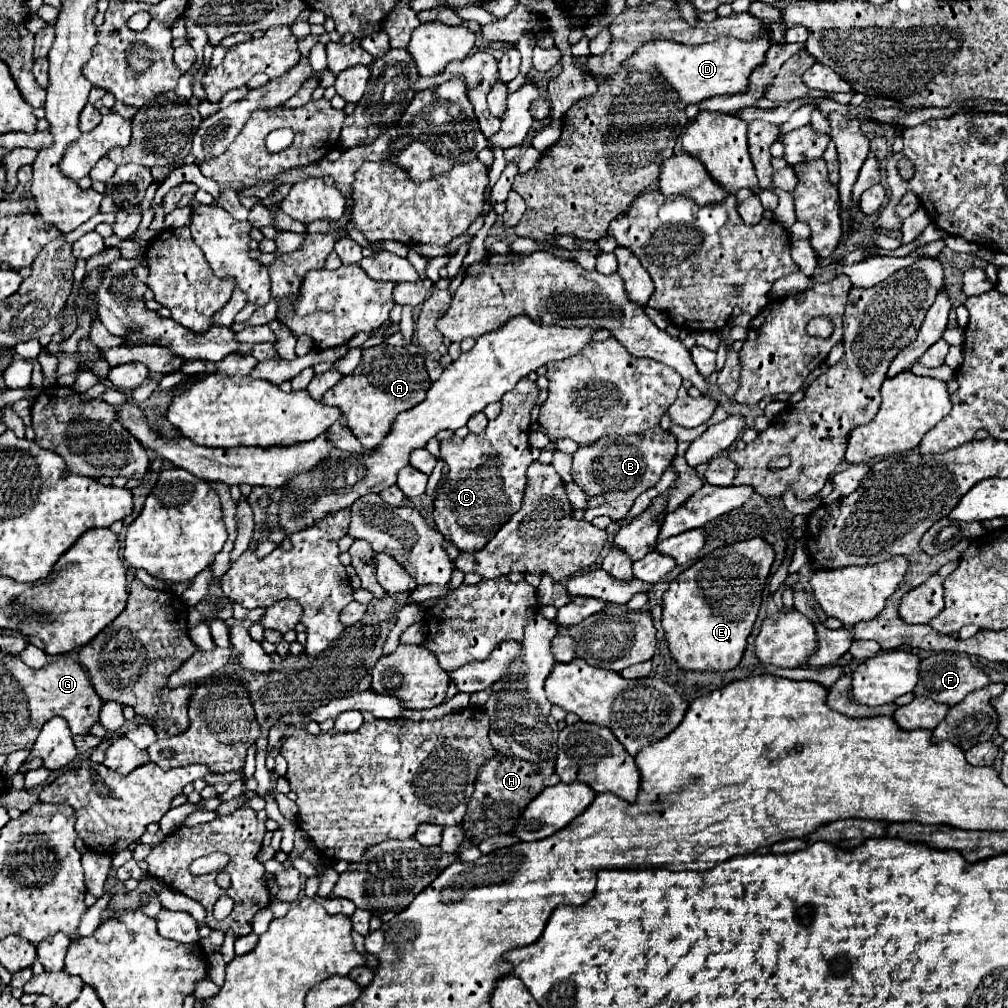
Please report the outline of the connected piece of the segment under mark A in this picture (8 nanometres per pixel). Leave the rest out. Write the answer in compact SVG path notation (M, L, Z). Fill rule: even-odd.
M376 345L364 349L358 367L330 387L322 401L330 407L338 407L342 415L346 415L348 427L362 447L376 449L378 443L388 435L394 419L402 411L424 401L428 387L430 377L426 373L422 355L410 355L404 347Z

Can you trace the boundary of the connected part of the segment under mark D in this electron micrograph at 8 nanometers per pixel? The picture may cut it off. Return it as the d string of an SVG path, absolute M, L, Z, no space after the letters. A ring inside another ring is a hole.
M760 35L758 39L738 41L732 37L716 39L704 45L682 45L674 41L650 41L640 47L628 61L626 67L634 71L658 71L680 95L680 101L694 105L718 95L736 95L748 91L748 79L752 71L764 63L770 49L770 39Z

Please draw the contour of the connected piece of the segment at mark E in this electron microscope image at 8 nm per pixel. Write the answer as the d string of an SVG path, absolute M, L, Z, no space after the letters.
M752 537L714 549L670 583L662 597L662 627L672 657L682 669L730 671L740 663L772 563L774 547L762 537Z

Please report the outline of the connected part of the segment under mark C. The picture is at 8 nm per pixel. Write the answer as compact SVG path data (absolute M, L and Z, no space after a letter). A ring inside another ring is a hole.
M522 379L512 391L508 391L502 397L502 411L500 415L488 423L488 427L474 435L470 433L464 439L454 439L454 441L442 441L442 457L448 465L448 479L442 487L442 493L438 493L434 501L434 523L436 529L452 541L458 551L480 551L486 547L486 543L492 539L494 533L502 529L502 523L510 519L522 503L524 497L524 487L526 487L526 469L530 467L532 453L528 445L528 433L530 433L530 409L534 407L538 397L538 387L530 379Z

